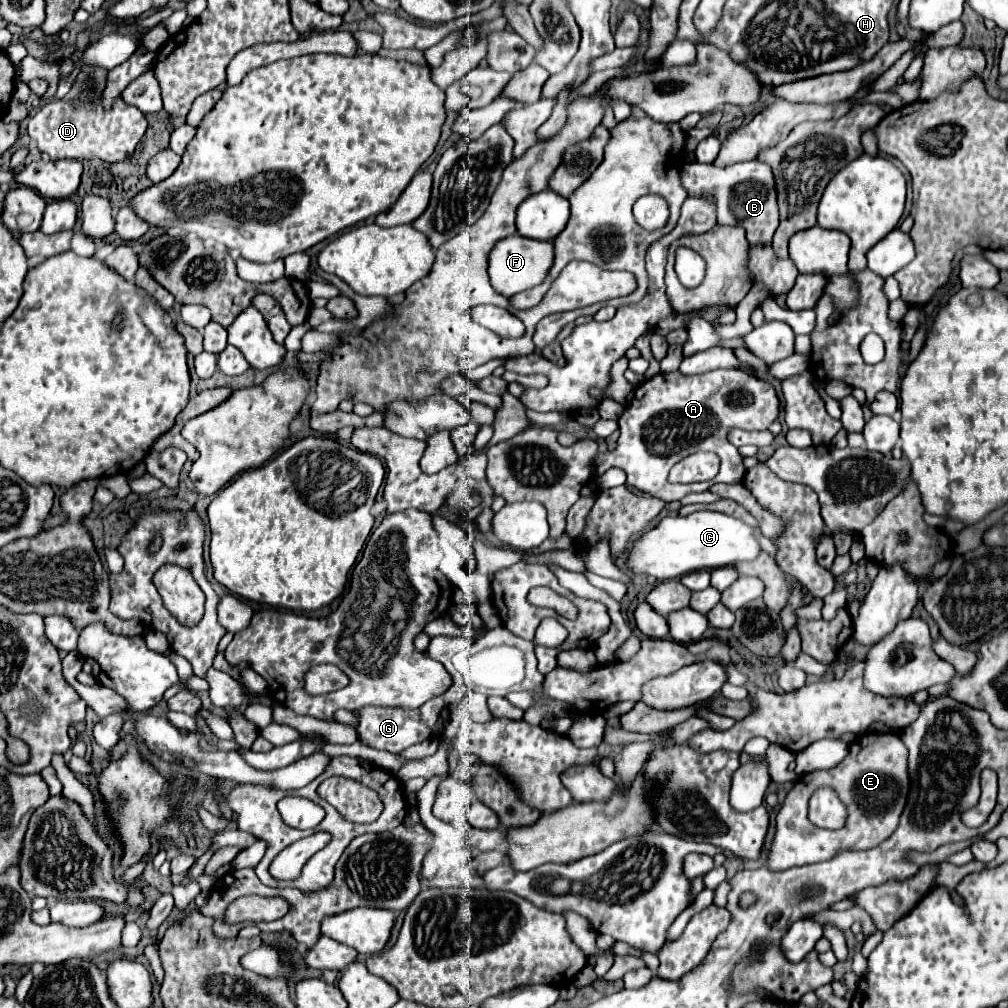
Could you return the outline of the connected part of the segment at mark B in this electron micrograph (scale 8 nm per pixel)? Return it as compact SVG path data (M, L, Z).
M750 160L750 162L736 162L732 166L720 168L714 164L688 162L682 166L680 182L684 184L688 196L708 198L714 202L716 224L724 224L724 226L740 224L746 230L746 238L752 246L772 242L772 236L778 228L778 206L774 196L772 170L766 164L758 160Z

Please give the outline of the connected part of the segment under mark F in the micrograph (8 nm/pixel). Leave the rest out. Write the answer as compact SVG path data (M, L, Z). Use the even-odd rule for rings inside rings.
M512 234L508 238L502 238L496 242L496 246L490 250L488 256L488 274L490 274L490 284L496 292L504 294L506 298L518 294L520 290L528 290L538 286L554 260L554 246L552 242L540 242L540 240L528 240L520 234Z

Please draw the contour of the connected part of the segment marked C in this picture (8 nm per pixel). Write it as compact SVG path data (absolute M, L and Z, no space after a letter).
M694 512L690 516L668 516L656 528L646 532L632 548L628 556L628 570L636 574L654 576L656 580L682 578L696 570L716 570L734 566L738 562L756 560L762 546L754 534L754 528L740 518L722 512Z

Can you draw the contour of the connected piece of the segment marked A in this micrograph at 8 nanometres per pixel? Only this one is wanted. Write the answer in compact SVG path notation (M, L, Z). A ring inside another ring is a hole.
M718 368L698 376L684 376L680 372L670 372L666 376L656 374L636 388L632 402L624 408L624 414L618 420L618 446L596 458L596 474L620 468L626 472L626 482L630 486L664 502L682 500L690 492L704 492L716 483L738 484L744 478L746 466L742 464L742 456L736 446L726 440L728 430L768 430L768 426L778 418L778 410L780 400L772 384L756 376L748 376L742 370ZM698 450L718 452L722 460L718 480L691 484L668 482L670 468Z

